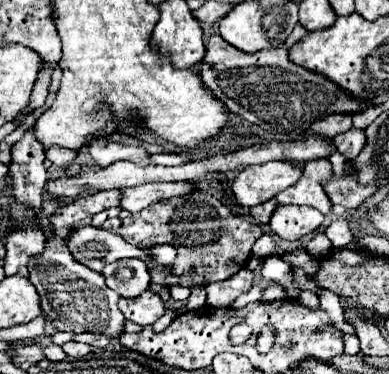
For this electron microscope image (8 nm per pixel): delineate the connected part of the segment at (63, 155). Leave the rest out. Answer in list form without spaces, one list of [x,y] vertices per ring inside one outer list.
[[[58,145],[46,150],[46,159],[54,163],[56,167],[64,167],[64,165],[72,163],[74,157],[76,157],[76,153],[72,153],[72,151],[64,149],[64,147],[58,147]]]

